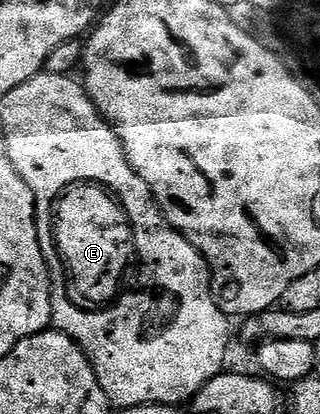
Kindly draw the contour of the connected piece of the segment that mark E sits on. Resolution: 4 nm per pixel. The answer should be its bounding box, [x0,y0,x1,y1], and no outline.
[54,182,135,306]

